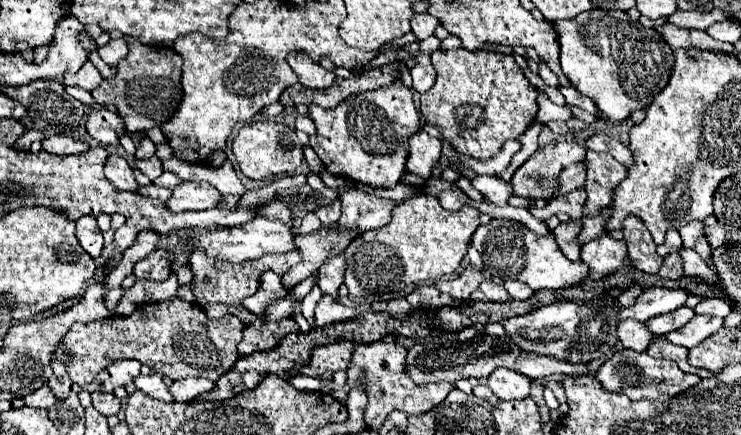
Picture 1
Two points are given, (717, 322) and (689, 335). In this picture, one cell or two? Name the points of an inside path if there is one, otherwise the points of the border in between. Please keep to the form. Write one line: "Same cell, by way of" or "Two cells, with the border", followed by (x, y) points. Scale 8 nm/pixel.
Same cell, by way of (703, 330)

